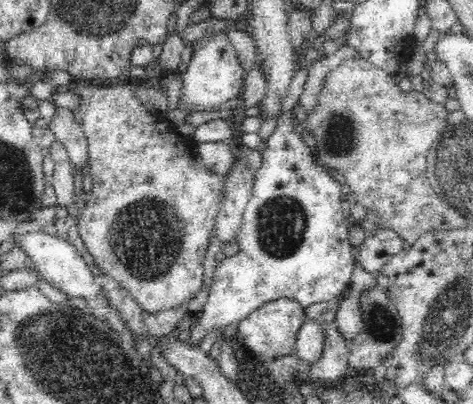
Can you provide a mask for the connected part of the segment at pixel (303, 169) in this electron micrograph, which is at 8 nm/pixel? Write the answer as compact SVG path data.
M291 110L280 113L278 126L276 126L276 130L268 137L266 149L262 154L262 164L253 182L251 197L246 203L242 214L240 214L240 224L238 228L236 228L236 242L238 242L240 250L238 250L238 254L228 256L226 260L217 262L213 272L214 278L211 280L208 302L206 302L204 309L198 312L194 324L192 324L191 328L186 332L186 338L183 339L188 345L199 346L204 337L215 329L223 330L225 333L231 332L236 327L237 322L242 321L247 315L252 314L254 310L258 310L260 306L265 306L267 303L286 298L290 301L295 301L300 307L307 309L307 307L312 304L329 302L337 298L340 296L342 290L346 290L346 288L349 287L351 275L355 268L354 262L352 261L352 257L354 257L354 247L348 240L348 226L344 224L346 216L344 216L340 207L340 203L343 201L342 197L344 197L344 194L340 191L342 190L342 185L340 185L340 183L329 174L328 169L318 161L314 148L306 145L306 143L302 141L300 134L293 125L295 119L296 117L292 114Z

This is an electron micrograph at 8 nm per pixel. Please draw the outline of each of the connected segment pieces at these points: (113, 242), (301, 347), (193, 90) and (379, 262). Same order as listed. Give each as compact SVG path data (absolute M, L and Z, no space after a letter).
M74 82L70 86L70 92L80 97L80 104L73 109L75 121L82 127L83 133L88 141L88 166L90 174L93 178L92 194L90 199L85 202L85 206L79 212L78 230L81 240L84 242L88 253L93 257L96 266L102 271L102 274L112 276L123 288L128 289L132 293L136 303L147 314L154 314L156 311L167 310L168 308L178 308L180 303L186 302L187 299L194 299L200 292L204 280L205 256L208 254L208 246L212 230L215 228L215 218L218 214L219 204L223 197L225 175L210 172L201 159L197 156L193 158L193 154L188 154L184 150L184 144L188 144L188 138L174 134L174 130L166 130L162 132L162 128L168 128L164 122L160 122L160 118L156 113L150 114L148 110L142 106L142 102L136 98L136 90L140 86L138 84L115 84L114 88L104 88L104 84L80 84Z
M306 319L296 337L294 353L302 362L302 367L318 362L323 353L322 324Z
M226 33L216 34L216 36L204 36L194 42L194 56L188 64L188 70L180 74L184 80L181 88L180 108L181 112L192 114L192 112L214 112L214 108L220 108L228 100L236 98L244 88L244 78L247 73L238 62L238 54L230 38Z
M376 227L376 234L366 236L359 246L360 263L372 277L378 277L380 270L406 247L405 240L390 228Z

